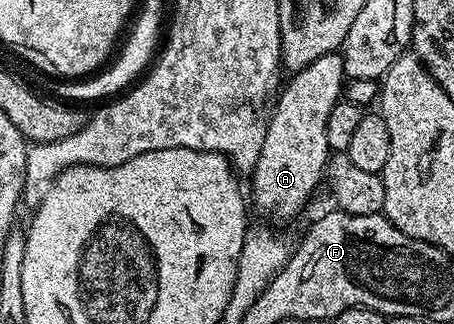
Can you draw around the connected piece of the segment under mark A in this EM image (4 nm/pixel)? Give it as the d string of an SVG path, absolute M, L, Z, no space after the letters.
M337 52L319 56L319 60L307 64L290 78L293 79L290 80L285 91L283 88L276 95L275 105L267 118L263 136L263 152L259 152L259 160L251 175L251 181L253 181L252 205L254 202L273 222L291 221L308 204L309 197L317 190L317 185L320 182L322 185L323 175L326 173L331 157L327 144L327 116L331 116L331 108L335 108L335 104L342 101L343 87L347 81L344 57Z

